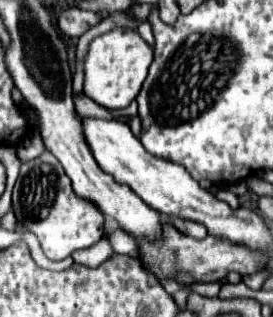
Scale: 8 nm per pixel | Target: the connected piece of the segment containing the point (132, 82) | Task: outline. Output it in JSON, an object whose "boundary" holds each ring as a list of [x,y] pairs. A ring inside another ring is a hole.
{"boundary":[[[112,28],[90,42],[84,58],[84,94],[108,110],[126,108],[140,92],[152,64],[152,48],[132,28]]]}

